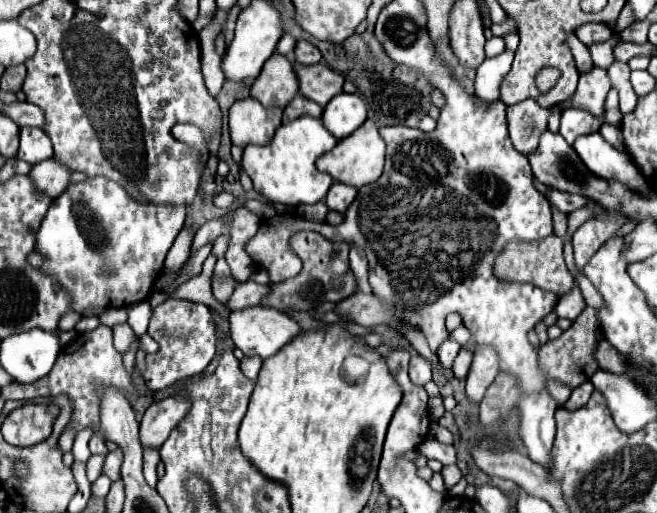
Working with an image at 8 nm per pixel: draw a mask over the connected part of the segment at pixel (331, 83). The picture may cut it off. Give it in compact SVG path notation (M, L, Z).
M295 61L293 69L299 79L301 95L319 103L321 107L325 107L335 95L343 91L343 75L329 69L325 63L301 65Z

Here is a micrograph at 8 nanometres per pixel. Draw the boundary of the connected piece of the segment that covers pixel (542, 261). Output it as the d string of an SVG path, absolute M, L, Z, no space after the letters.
M549 235L539 241L509 241L499 255L495 257L495 275L503 281L515 281L515 283L531 283L545 291L553 291L559 297L569 293L573 285L573 275L569 273L565 261L563 261L563 239L557 235Z

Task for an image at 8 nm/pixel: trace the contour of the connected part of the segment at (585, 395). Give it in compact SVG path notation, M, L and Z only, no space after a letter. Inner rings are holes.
M585 381L583 385L579 385L577 389L573 389L573 393L571 393L571 397L565 401L565 409L569 409L569 411L575 411L575 409L579 409L579 407L583 407L587 401L589 401L589 397L591 397L591 393L593 393L594 387L591 381Z

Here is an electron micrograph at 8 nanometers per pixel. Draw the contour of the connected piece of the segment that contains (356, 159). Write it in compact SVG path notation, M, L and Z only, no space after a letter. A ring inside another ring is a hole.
M367 119L357 131L353 131L349 137L337 143L335 149L323 153L317 159L317 169L323 173L329 173L333 181L351 185L351 187L363 187L367 183L375 183L379 175L383 173L383 161L385 161L385 141L381 139L377 125L373 119Z

